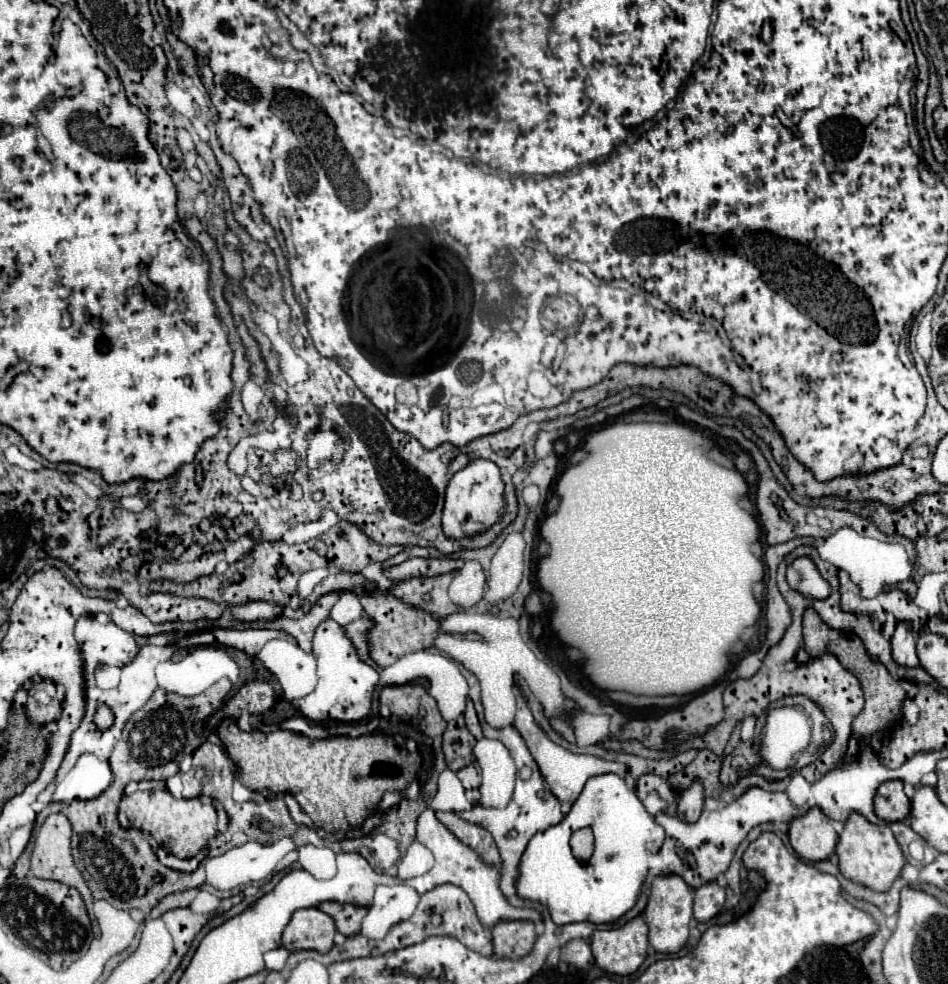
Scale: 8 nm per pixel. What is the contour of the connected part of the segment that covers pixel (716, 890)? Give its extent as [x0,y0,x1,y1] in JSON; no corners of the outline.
[693,882,725,922]

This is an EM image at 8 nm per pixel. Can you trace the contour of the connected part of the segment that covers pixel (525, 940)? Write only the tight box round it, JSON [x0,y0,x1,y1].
[493,920,537,958]

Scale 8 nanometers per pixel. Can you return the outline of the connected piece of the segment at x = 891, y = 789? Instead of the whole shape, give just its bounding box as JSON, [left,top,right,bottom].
[875,780,911,822]

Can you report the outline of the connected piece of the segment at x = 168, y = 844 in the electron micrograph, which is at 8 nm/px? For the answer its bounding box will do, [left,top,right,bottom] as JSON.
[119,790,217,860]

